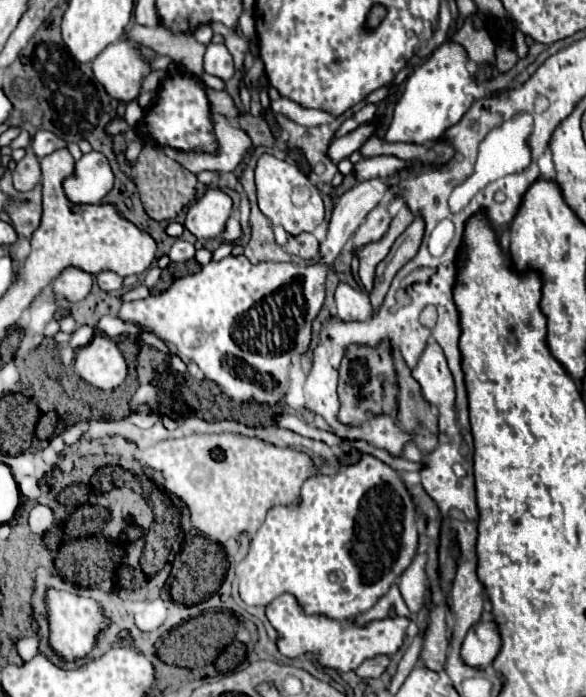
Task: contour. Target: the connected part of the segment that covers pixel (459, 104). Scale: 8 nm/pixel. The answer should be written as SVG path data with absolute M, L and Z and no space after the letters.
M445 41L439 45L433 55L413 71L405 83L405 91L395 105L391 125L383 137L383 143L429 143L445 135L453 123L459 123L465 111L473 105L475 97L465 93L465 87L473 81L473 75L467 69L469 55L463 45Z

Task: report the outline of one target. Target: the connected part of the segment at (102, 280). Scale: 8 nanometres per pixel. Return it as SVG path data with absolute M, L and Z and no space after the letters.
M101 271L101 275L97 275L97 283L103 291L117 291L123 287L123 279L113 271Z

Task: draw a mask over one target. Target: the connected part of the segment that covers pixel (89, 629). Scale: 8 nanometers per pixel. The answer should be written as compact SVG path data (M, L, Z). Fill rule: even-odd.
M51 589L47 591L47 603L49 603L49 627L51 627L51 647L59 653L63 661L75 661L83 659L91 653L95 645L97 631L107 627L107 619L103 617L99 605L93 599L73 595L67 591Z

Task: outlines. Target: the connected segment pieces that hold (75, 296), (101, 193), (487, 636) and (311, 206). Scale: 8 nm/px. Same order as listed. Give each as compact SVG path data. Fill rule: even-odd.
M67 267L53 281L53 289L55 293L67 297L69 301L81 301L91 291L91 283L93 283L93 277L89 273L81 271L79 267Z
M91 151L75 163L73 177L67 177L63 189L73 203L101 203L113 187L113 171L105 155Z
M493 621L477 623L473 631L467 633L465 643L461 645L461 659L465 659L465 665L469 667L487 669L497 657L499 649L501 649L501 637L497 625Z
M263 153L255 167L255 185L259 197L259 209L273 223L281 225L289 235L315 231L325 221L325 205L317 187L299 171L299 167L277 159L271 153Z

